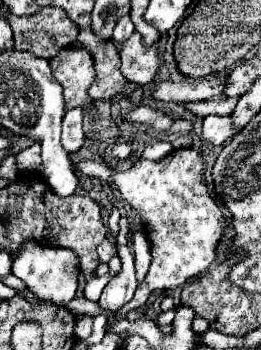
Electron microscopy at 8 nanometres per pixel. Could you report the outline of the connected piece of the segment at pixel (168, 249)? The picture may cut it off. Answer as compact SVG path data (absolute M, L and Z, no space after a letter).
M194 148L172 150L166 158L158 162L138 158L126 172L116 172L92 160L76 164L76 170L84 172L86 176L114 180L118 184L124 200L140 214L152 250L152 264L144 282L138 286L134 298L118 310L115 316L107 319L106 330L110 324L122 320L128 310L142 308L152 290L174 290L178 286L184 286L190 278L202 274L216 258L216 244L222 236L224 222L222 212L214 204L206 184L202 182L202 158Z

